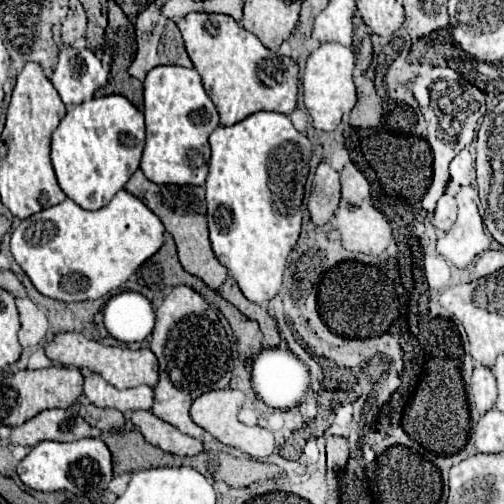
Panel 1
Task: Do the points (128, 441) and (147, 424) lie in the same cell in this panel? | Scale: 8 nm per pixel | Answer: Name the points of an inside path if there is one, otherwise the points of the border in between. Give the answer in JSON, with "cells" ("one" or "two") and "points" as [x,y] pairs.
{"cells":"two","points":[[132,428],[138,429],[146,439],[146,442],[149,442],[152,446],[157,446],[159,449],[164,450],[164,452],[175,455]]}

